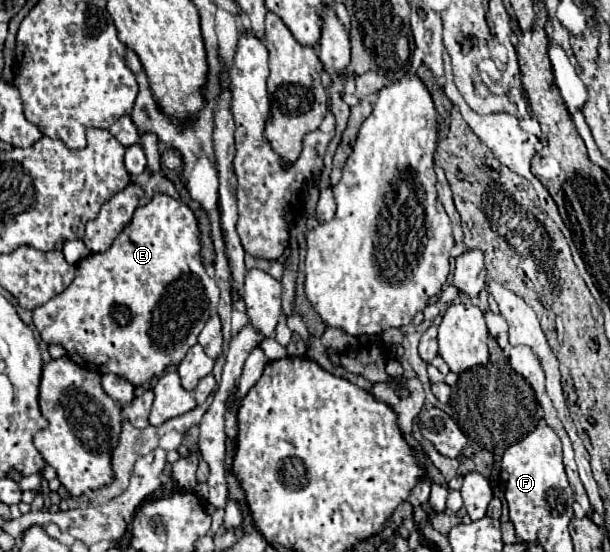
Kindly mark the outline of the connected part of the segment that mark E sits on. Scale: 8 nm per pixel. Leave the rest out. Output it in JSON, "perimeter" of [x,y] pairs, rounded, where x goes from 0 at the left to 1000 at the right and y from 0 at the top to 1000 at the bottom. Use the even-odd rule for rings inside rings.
{"perimeter":[[[254,351],[238,373],[221,380],[218,399],[179,453],[146,460],[126,475],[123,507],[100,533],[57,558],[54,587],[74,623],[100,623],[123,659],[162,678],[202,681],[218,699],[228,699],[303,649],[307,634],[323,623],[330,591],[356,565],[356,547],[356,511],[339,500],[330,475],[323,395],[303,366],[274,351]]]}

